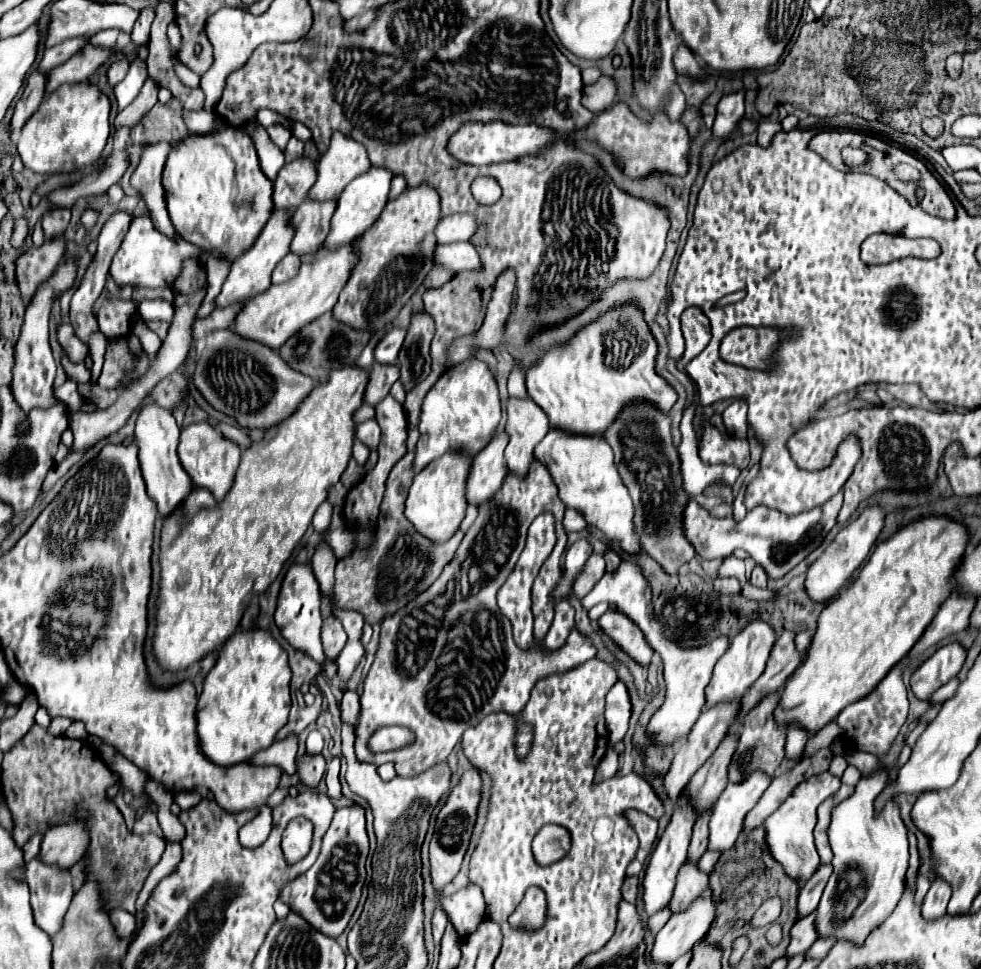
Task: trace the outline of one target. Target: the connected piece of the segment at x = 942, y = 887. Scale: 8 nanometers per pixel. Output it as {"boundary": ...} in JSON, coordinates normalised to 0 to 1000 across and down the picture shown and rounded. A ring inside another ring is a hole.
{"boundary":[[[955,903],[951,907],[951,911],[949,911],[947,922],[941,928],[941,946],[945,946],[945,948],[957,948],[959,944],[963,944],[967,926],[969,926],[967,911]]]}

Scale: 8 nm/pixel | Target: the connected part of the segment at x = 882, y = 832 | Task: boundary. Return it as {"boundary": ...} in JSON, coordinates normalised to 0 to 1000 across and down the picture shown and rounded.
{"boundary":[[[896,794],[878,800],[870,820],[855,829],[847,839],[843,860],[849,876],[849,903],[833,936],[835,965],[851,965],[853,969],[865,969],[872,975],[878,975],[912,938],[920,922],[927,895],[925,853],[920,851],[916,829],[912,825],[906,825],[898,837],[892,835],[892,825],[904,808],[906,800]]]}

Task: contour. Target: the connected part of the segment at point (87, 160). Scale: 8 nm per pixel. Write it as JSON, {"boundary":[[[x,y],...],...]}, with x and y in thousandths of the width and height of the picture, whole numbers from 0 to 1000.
{"boundary":[[[62,88],[42,106],[38,117],[34,117],[21,133],[17,156],[23,170],[42,181],[58,181],[83,176],[99,168],[113,137],[111,115],[111,100],[97,88]]]}

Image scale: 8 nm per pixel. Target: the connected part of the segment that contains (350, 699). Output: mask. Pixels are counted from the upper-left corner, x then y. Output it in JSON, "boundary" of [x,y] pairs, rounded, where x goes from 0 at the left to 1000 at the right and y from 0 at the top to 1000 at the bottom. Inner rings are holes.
{"boundary":[[[352,713],[348,721],[348,742],[362,750],[364,738],[366,738],[366,717],[362,713]]]}

